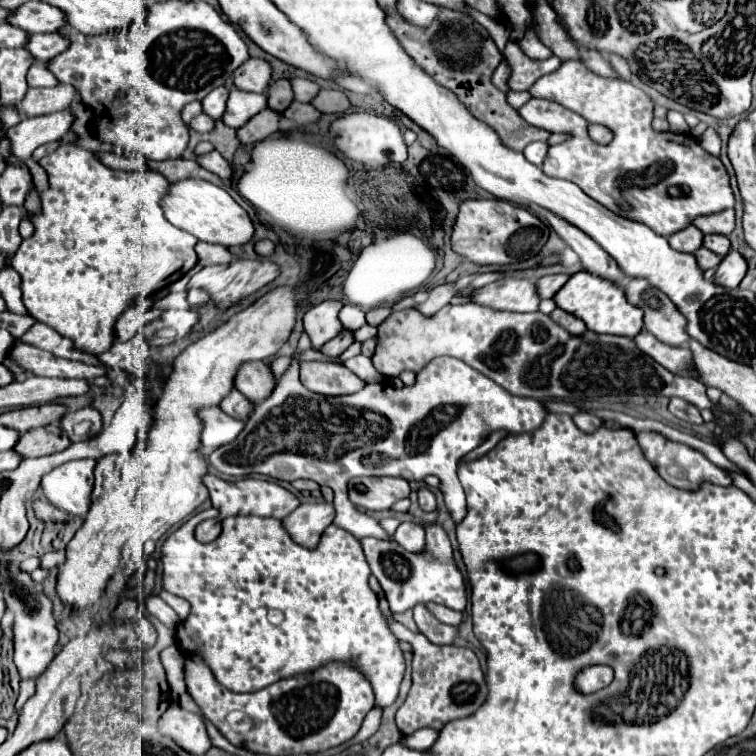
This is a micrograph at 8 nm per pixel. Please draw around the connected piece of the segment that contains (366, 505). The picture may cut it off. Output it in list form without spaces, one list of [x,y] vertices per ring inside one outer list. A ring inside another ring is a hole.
[[[352,478],[348,490],[352,504],[364,510],[388,510],[396,500],[410,494],[404,478]]]

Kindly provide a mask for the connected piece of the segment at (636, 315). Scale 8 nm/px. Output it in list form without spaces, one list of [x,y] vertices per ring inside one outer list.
[[[578,272],[574,274],[568,284],[564,284],[564,288],[556,294],[556,304],[582,318],[586,322],[586,328],[592,330],[592,332],[600,332],[600,334],[618,334],[618,336],[628,336],[628,338],[634,338],[642,326],[644,326],[644,320],[642,320],[642,310],[632,306],[628,300],[626,300],[626,294],[624,290],[616,284],[616,282],[610,282],[606,278],[600,278],[596,274],[590,274],[590,272]]]

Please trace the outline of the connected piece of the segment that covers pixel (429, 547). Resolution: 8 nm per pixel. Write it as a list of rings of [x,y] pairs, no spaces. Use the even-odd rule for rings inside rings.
[[[440,524],[426,526],[426,552],[424,554],[412,554],[412,552],[406,552],[396,542],[386,542],[386,540],[376,540],[376,538],[364,538],[360,540],[360,544],[364,548],[372,574],[378,578],[380,586],[384,588],[386,602],[392,614],[406,612],[414,608],[418,602],[438,602],[458,612],[466,610],[464,578],[454,564],[452,544]]]

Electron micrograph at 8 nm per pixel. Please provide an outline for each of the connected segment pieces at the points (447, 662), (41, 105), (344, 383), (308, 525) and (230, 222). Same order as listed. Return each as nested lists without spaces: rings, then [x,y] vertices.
[[[390,620],[392,632],[396,632],[398,640],[414,646],[414,670],[412,670],[412,688],[404,700],[404,704],[396,712],[398,730],[404,736],[414,734],[420,728],[442,730],[448,722],[456,718],[472,716],[488,696],[488,686],[484,680],[484,672],[480,670],[480,662],[470,648],[460,646],[436,646],[424,634],[410,632],[396,620]]]
[[[58,84],[56,88],[28,88],[26,96],[18,102],[20,114],[26,118],[60,112],[78,100],[76,90],[70,84]]]
[[[302,362],[300,382],[308,390],[318,392],[322,396],[354,394],[364,388],[364,380],[360,380],[344,364],[334,362]]]
[[[303,503],[292,514],[282,518],[282,524],[292,540],[296,540],[300,546],[314,548],[334,517],[333,503]]]
[[[194,178],[192,182],[182,180],[170,186],[168,196],[160,202],[166,218],[176,226],[198,240],[210,242],[210,244],[222,244],[222,246],[242,246],[252,240],[254,236],[254,224],[248,216],[248,212],[222,188]]]

